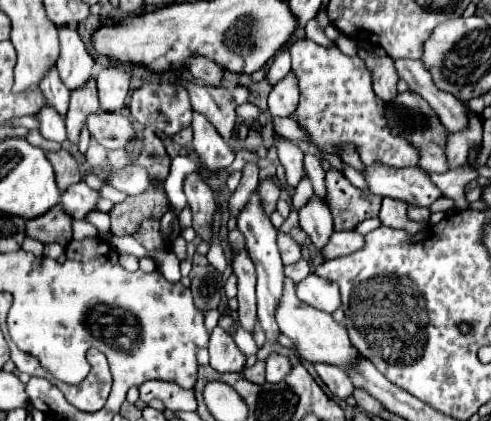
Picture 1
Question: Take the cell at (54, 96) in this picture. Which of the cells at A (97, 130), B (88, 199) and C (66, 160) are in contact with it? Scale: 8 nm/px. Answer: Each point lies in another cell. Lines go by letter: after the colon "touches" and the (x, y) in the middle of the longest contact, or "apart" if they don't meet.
A: apart
B: apart
C: apart

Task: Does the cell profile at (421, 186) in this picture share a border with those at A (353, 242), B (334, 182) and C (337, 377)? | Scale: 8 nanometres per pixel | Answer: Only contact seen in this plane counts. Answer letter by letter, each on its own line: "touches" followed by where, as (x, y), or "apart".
A: apart
B: touches (375, 193)
C: apart

